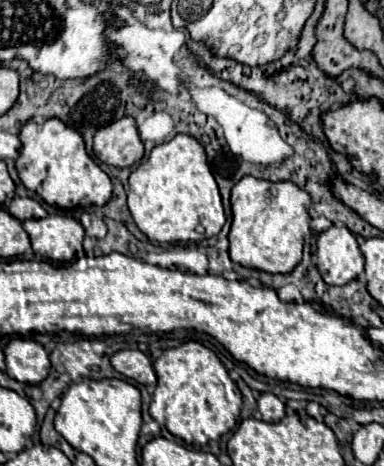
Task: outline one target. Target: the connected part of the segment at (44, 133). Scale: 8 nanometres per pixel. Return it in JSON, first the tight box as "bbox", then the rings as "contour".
{"bbox":[16,119,112,209],"contour":[[[48,119],[44,125],[28,121],[22,133],[22,149],[16,159],[16,169],[22,185],[28,191],[40,195],[40,199],[52,207],[74,209],[90,205],[106,205],[112,197],[110,177],[88,157],[84,139],[74,129],[66,127],[60,119]]]}

